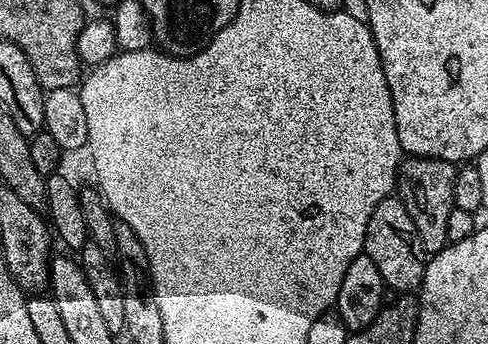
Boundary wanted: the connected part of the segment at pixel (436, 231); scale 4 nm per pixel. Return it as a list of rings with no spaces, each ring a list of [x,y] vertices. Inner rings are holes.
[[[403,158],[398,169],[396,184],[397,198],[402,200],[404,209],[408,209],[408,217],[416,225],[416,233],[422,242],[422,248],[428,253],[440,253],[447,247],[448,213],[454,208],[453,189],[459,168],[448,161],[439,159]]]

